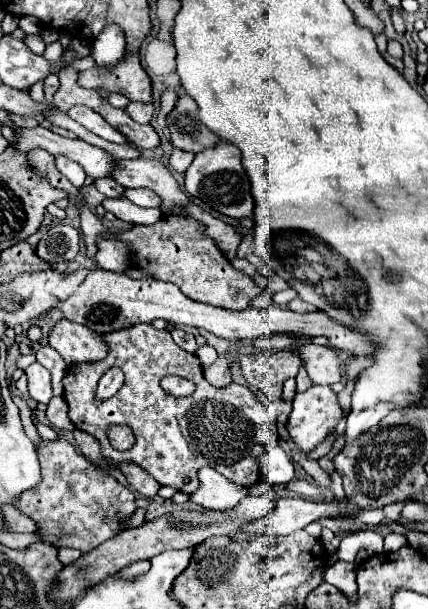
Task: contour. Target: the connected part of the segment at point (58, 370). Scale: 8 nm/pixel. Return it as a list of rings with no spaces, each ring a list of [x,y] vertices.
[[[42,345],[38,351],[36,351],[36,359],[38,363],[42,363],[50,375],[52,375],[52,385],[54,385],[54,395],[62,395],[62,377],[66,375],[68,371],[68,365],[66,361],[60,357],[60,353],[56,353],[50,345]]]

